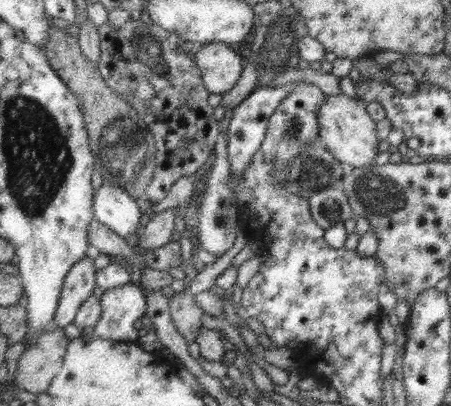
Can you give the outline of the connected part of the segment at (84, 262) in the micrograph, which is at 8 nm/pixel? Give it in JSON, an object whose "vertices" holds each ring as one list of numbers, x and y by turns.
{"vertices":[[87,255,70,267,63,280,64,284,53,318,56,326,63,328,72,323,82,303,93,295,96,271,93,260]]}

